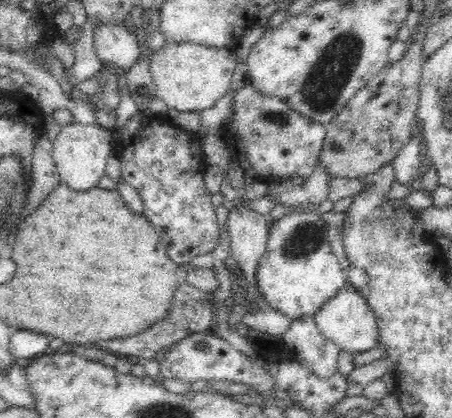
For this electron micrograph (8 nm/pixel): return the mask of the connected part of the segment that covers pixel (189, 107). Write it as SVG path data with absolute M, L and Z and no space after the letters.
M167 42L160 51L149 55L149 71L155 87L155 95L167 108L177 112L203 112L216 105L231 85L231 77L237 65L234 48L213 48L193 43Z

